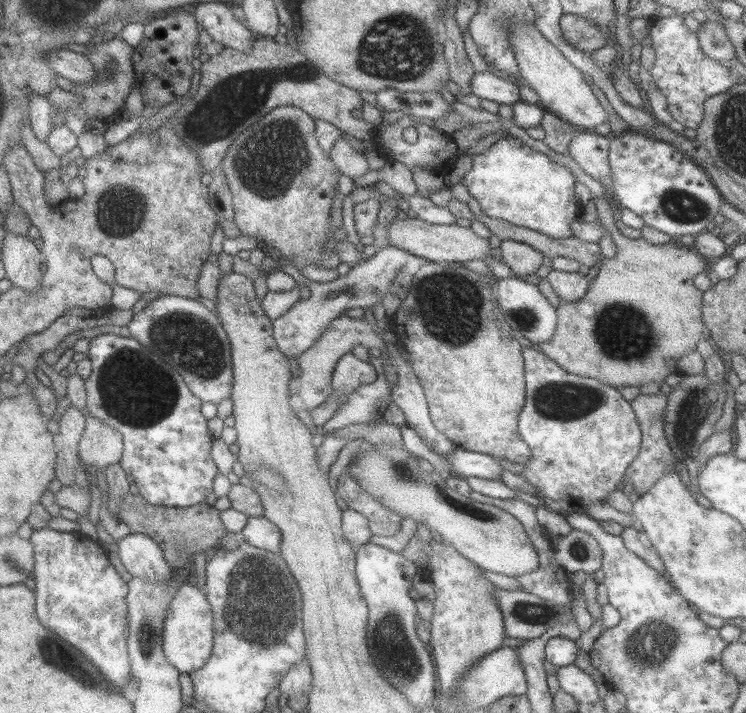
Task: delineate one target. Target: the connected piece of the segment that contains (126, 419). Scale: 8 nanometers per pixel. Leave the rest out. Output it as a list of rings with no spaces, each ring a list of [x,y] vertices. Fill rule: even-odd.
[[[117,331],[100,334],[90,341],[87,356],[92,361],[93,371],[85,380],[85,411],[87,416],[116,429],[124,437],[124,452],[118,463],[126,475],[133,478],[139,495],[156,506],[186,508],[204,502],[213,492],[213,483],[219,474],[211,457],[215,439],[208,431],[208,420],[202,415],[203,403],[184,382],[184,374],[135,338],[121,336]]]

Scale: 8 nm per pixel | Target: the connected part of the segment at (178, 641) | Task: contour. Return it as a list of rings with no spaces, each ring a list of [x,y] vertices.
[[[179,583],[178,592],[168,607],[164,630],[163,651],[166,658],[180,671],[198,671],[210,658],[214,646],[214,613],[206,593],[192,584]]]

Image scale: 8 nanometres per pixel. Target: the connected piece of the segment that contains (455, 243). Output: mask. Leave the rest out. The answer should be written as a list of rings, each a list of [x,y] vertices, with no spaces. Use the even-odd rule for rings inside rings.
[[[396,218],[389,226],[389,237],[391,244],[402,248],[402,250],[410,251],[415,256],[420,256],[428,260],[434,261],[434,264],[438,264],[443,260],[446,262],[468,262],[468,260],[480,259],[486,260],[490,258],[492,254],[492,246],[487,238],[478,236],[470,227],[459,226],[457,223],[442,225],[442,224],[430,224],[426,221],[419,219],[405,219],[399,220]]]

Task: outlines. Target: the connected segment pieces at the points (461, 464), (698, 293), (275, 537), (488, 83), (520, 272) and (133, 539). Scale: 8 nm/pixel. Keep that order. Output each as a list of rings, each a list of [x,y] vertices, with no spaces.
[[[459,447],[452,454],[445,456],[445,459],[454,469],[454,472],[449,475],[464,479],[478,476],[478,478],[486,478],[486,480],[501,480],[502,472],[506,471],[498,463],[498,458],[466,451]]]
[[[605,196],[593,201],[598,210],[598,221],[609,231],[617,246],[616,256],[603,261],[596,278],[579,301],[570,304],[561,301],[557,307],[554,336],[540,344],[540,350],[564,370],[591,376],[617,389],[627,385],[641,387],[650,382],[662,385],[668,374],[677,373],[676,362],[694,352],[698,342],[712,341],[710,329],[702,320],[703,292],[693,283],[694,276],[708,271],[710,264],[691,247],[672,242],[656,245],[644,237],[633,239],[624,236],[614,220],[610,199]]]
[[[264,516],[249,517],[239,536],[257,548],[274,554],[280,553],[282,542],[280,529]]]
[[[479,72],[472,76],[472,94],[481,99],[491,100],[500,104],[511,104],[520,101],[518,86],[511,81],[503,80],[494,73]]]
[[[503,240],[499,246],[507,272],[514,276],[529,276],[542,266],[544,255],[523,242]]]
[[[130,533],[118,542],[118,556],[132,576],[167,583],[173,571],[162,548],[147,534]]]

